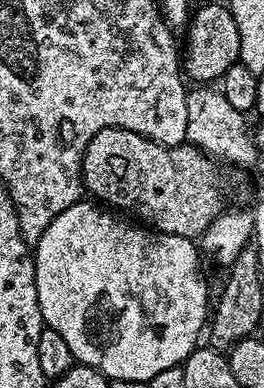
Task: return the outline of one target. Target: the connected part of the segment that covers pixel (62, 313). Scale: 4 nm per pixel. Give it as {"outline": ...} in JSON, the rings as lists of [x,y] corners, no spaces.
{"outline":[[[77,201],[70,209],[58,213],[34,245],[38,305],[45,324],[62,333],[70,347],[188,347],[196,350],[201,342],[200,330],[203,327],[205,330],[210,319],[208,283],[200,272],[202,255],[197,244],[186,237],[115,219],[111,210],[95,202],[84,202]]]}

